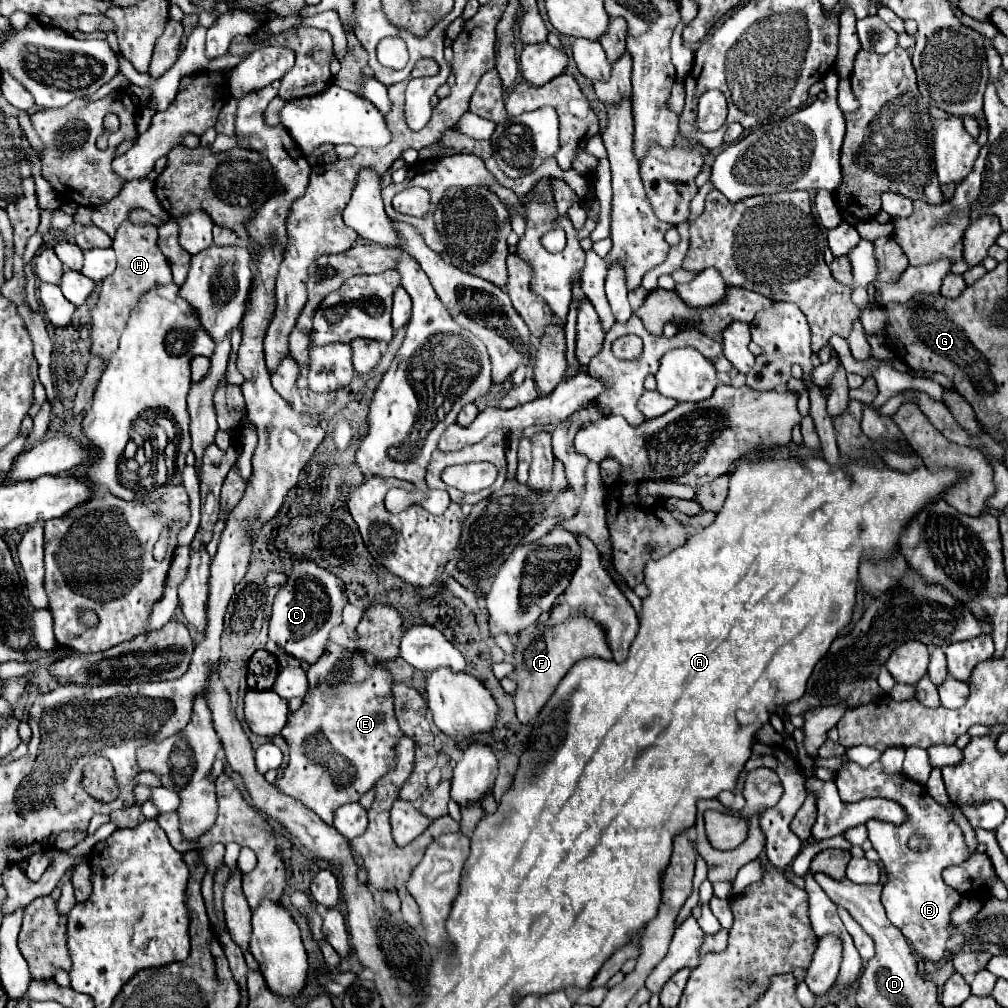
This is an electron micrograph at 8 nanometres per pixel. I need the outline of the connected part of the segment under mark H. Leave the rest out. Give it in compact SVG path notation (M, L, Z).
M126 218L120 224L120 228L114 236L114 244L112 244L116 258L118 258L118 266L116 266L114 274L110 274L102 280L102 290L100 290L98 302L92 310L92 328L90 328L90 338L92 338L90 354L92 356L102 356L108 360L110 354L118 348L120 334L122 334L122 330L128 322L128 316L130 316L134 304L138 302L140 294L144 294L154 284L172 282L170 264L164 258L164 254L158 250L156 238L158 238L158 228L154 224L132 224L130 218Z

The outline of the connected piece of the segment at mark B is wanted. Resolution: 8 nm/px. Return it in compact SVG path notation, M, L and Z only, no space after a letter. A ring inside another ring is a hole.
M848 762L834 780L838 784L843 802L857 802L865 797L879 796L898 802L906 810L908 822L900 826L878 820L866 822L868 838L888 872L888 882L884 884L882 892L882 904L886 908L888 920L906 936L906 940L910 940L912 948L922 960L942 960L946 954L946 942L954 930L950 914L962 902L962 894L944 884L942 870L952 864L962 864L970 856L970 850L966 848L962 838L962 830L952 822L948 810L928 796L922 784L916 784L902 774L884 774L880 762L874 762L868 768L860 768L858 764ZM910 836L922 836L928 848L918 852L910 850Z

